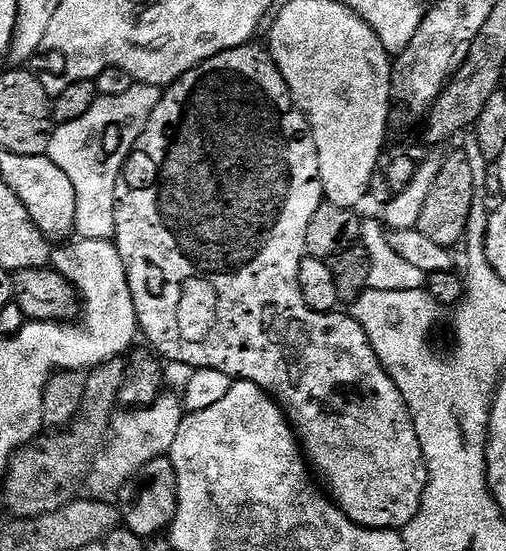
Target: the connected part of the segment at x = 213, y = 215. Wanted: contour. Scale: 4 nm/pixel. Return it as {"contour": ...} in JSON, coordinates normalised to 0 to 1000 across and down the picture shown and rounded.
{"contour":[[[492,76],[468,87],[433,94],[423,105],[415,105],[407,113],[383,120],[383,127],[375,127],[360,142],[352,142],[322,162],[312,192],[304,192],[304,207],[296,207],[296,214],[289,221],[289,229],[281,236],[273,258],[261,269],[261,278],[255,279],[253,290],[245,296],[237,314],[237,323],[229,338],[229,426],[225,430],[225,441],[233,461],[241,468],[241,475],[249,483],[249,505],[257,519],[257,534],[265,541],[265,563],[269,564],[269,584],[275,601],[281,604],[283,615],[287,610],[294,617],[291,623],[296,626],[298,637],[314,642],[326,655],[342,653],[348,661],[366,661],[366,670],[372,672],[391,668],[439,672],[439,679],[457,682],[466,690],[484,690],[496,697],[510,699],[520,711],[530,713],[561,742],[561,753],[567,755],[571,770],[577,771],[589,793],[589,804],[599,826],[605,829],[607,840],[623,851],[628,864],[628,855],[632,855],[634,866],[630,864],[630,869],[634,873],[640,869],[648,877],[650,887],[646,886],[646,891],[652,895],[664,920],[678,926],[702,951],[711,951],[719,958],[794,962],[812,947],[818,933],[826,933],[830,913],[834,911],[834,897],[838,895],[838,880],[846,877],[846,851],[838,840],[838,826],[834,824],[834,809],[826,802],[826,788],[818,780],[818,762],[814,760],[814,753],[806,750],[806,733],[794,722],[787,701],[779,701],[779,693],[767,684],[759,666],[751,662],[751,652],[739,642],[739,628],[731,628],[731,613],[723,613],[723,599],[715,590],[696,579],[694,572],[680,568],[678,574],[678,564],[672,563],[660,566],[623,566],[621,563],[613,563],[613,555],[605,555],[605,548],[597,541],[597,526],[589,519],[589,490],[605,463],[605,417],[613,410],[613,396],[621,396],[621,381],[628,381],[628,374],[636,368],[642,368],[642,361],[640,347],[636,345],[636,323],[628,309],[628,272],[617,249],[617,230],[609,227],[609,214],[587,196],[585,187],[577,183],[577,172],[569,167],[565,149],[542,113],[538,96],[530,93],[528,85],[514,82],[512,87],[506,76]]]}

